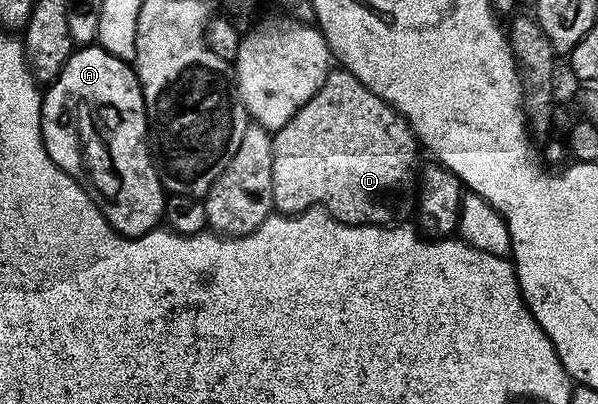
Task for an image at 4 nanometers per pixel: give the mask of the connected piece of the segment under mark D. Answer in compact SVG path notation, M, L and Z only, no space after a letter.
M344 68L330 69L327 80L321 85L319 92L315 92L315 96L311 96L311 100L307 100L307 104L303 104L303 108L299 108L299 112L295 112L295 116L291 116L291 120L287 120L287 124L283 124L283 128L273 134L273 159L271 160L273 209L276 213L290 215L301 214L305 210L320 208L332 214L333 217L338 218L340 222L346 222L348 226L383 226L392 223L394 221L392 218L396 214L401 217L398 219L408 219L405 217L409 213L411 215L414 213L415 191L419 186L417 150L419 151L417 135L409 127L408 120L396 108L389 105L379 96L375 96L375 92L371 92L371 88L363 85L350 70Z

